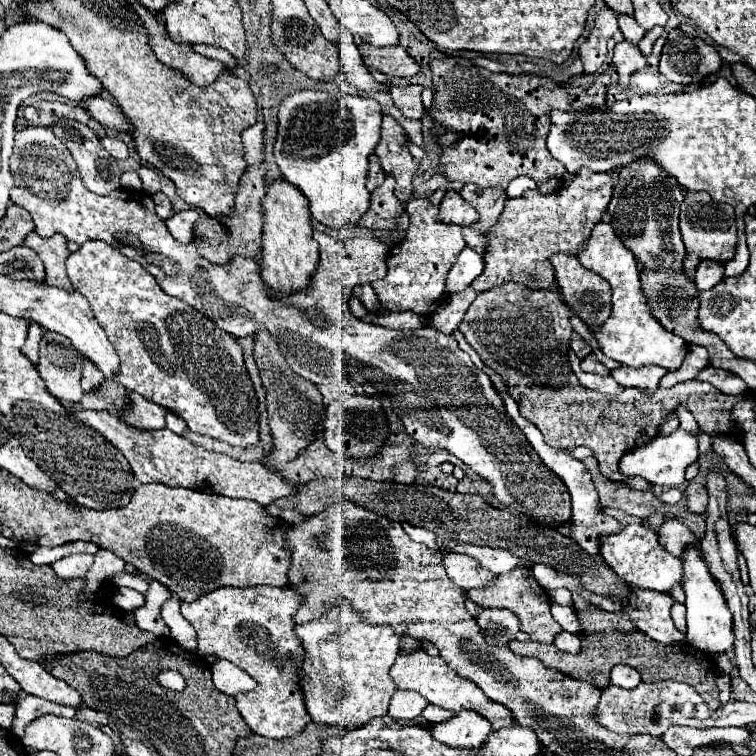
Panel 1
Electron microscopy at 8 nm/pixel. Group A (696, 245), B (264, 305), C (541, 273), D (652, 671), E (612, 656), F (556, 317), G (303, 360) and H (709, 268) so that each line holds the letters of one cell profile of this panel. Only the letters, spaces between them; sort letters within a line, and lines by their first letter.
A
B G
C
D E
F
H

